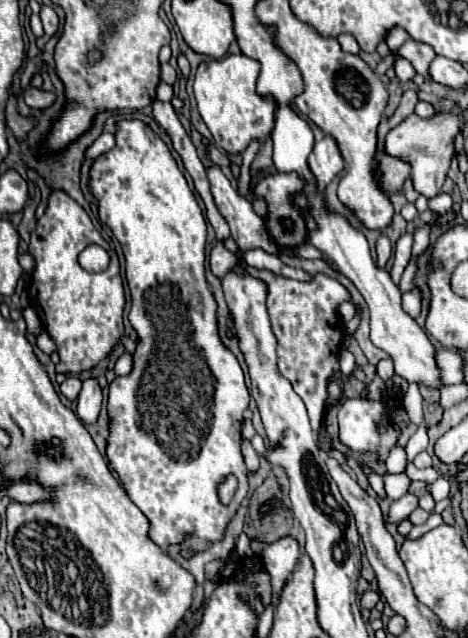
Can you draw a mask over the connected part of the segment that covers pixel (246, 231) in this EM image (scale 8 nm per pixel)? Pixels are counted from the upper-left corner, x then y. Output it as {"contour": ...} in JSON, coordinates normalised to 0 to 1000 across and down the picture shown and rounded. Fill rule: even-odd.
{"contour":[[[464,260],[447,263],[442,276],[447,276],[447,285],[451,285],[451,301],[455,301],[459,320],[464,320],[468,332],[476,335],[476,342],[489,351],[494,373],[511,386],[511,395],[502,398],[511,417],[524,414],[519,398],[528,392],[562,389],[571,395],[588,395],[592,386],[579,376],[579,370],[571,367],[571,354],[562,354],[566,345],[553,342],[541,332],[536,317],[528,310],[515,310],[502,301],[494,285],[481,279],[481,273]]]}

